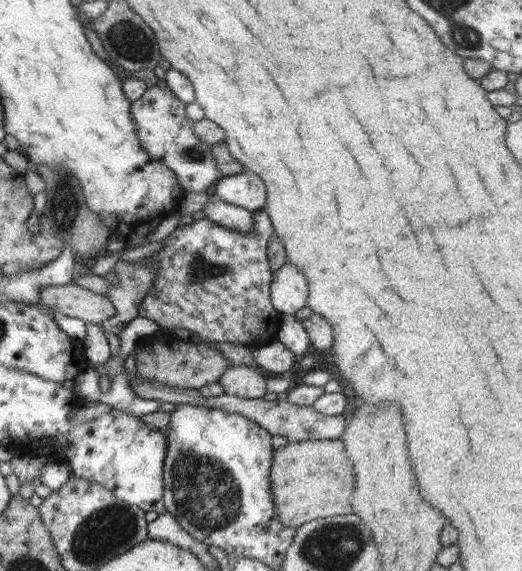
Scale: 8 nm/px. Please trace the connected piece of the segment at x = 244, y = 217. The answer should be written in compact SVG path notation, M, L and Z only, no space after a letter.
M212 190L206 192L209 200L201 209L206 219L239 232L253 232L254 212L222 201Z

